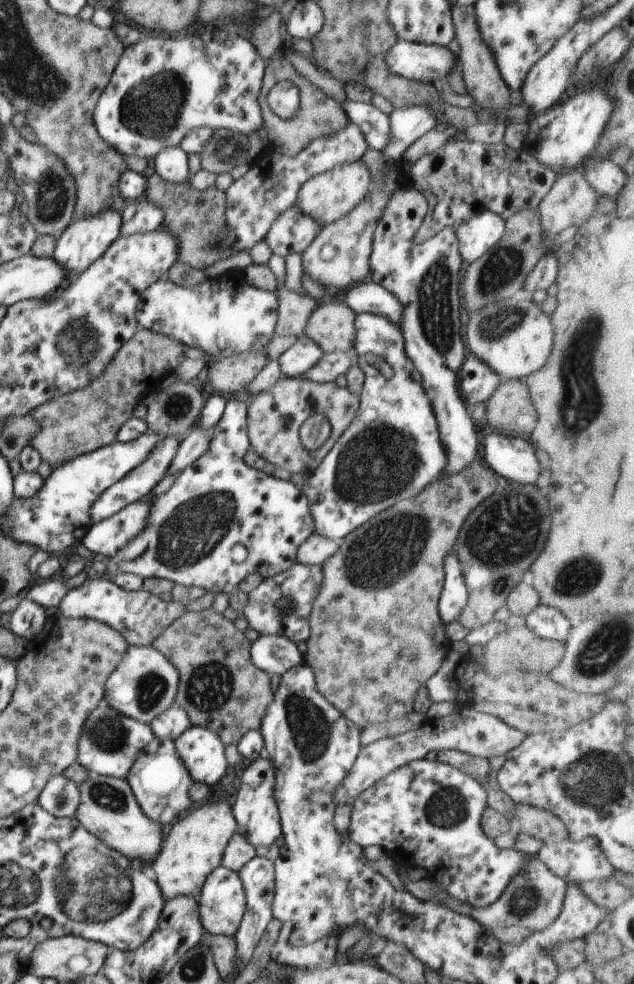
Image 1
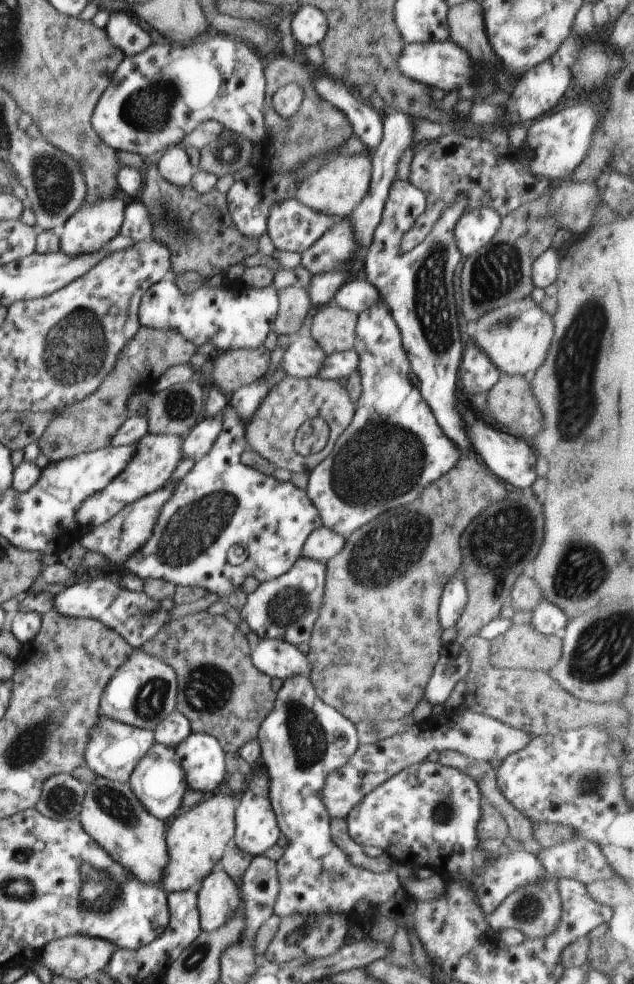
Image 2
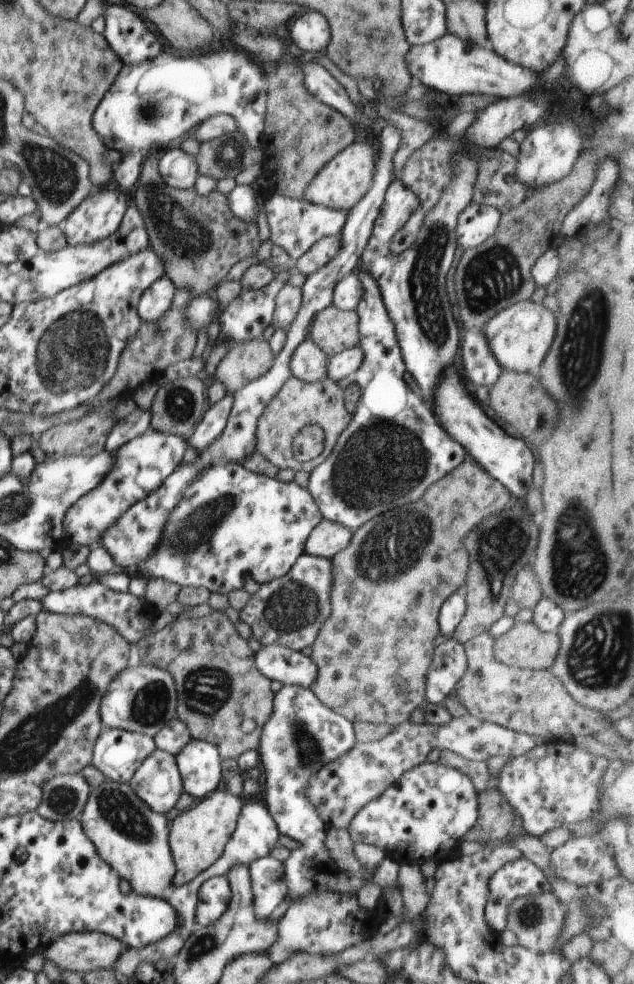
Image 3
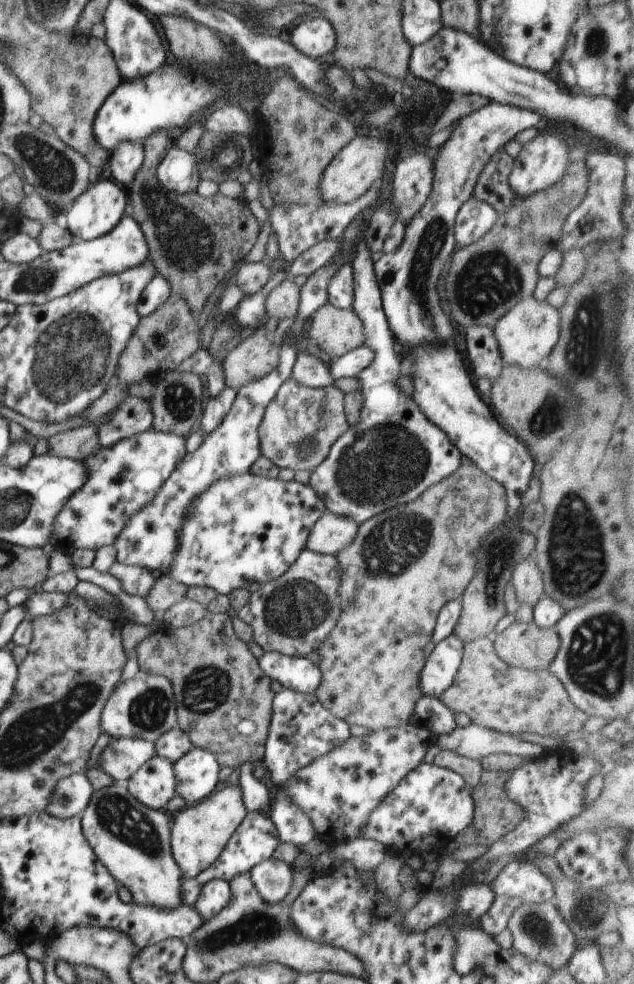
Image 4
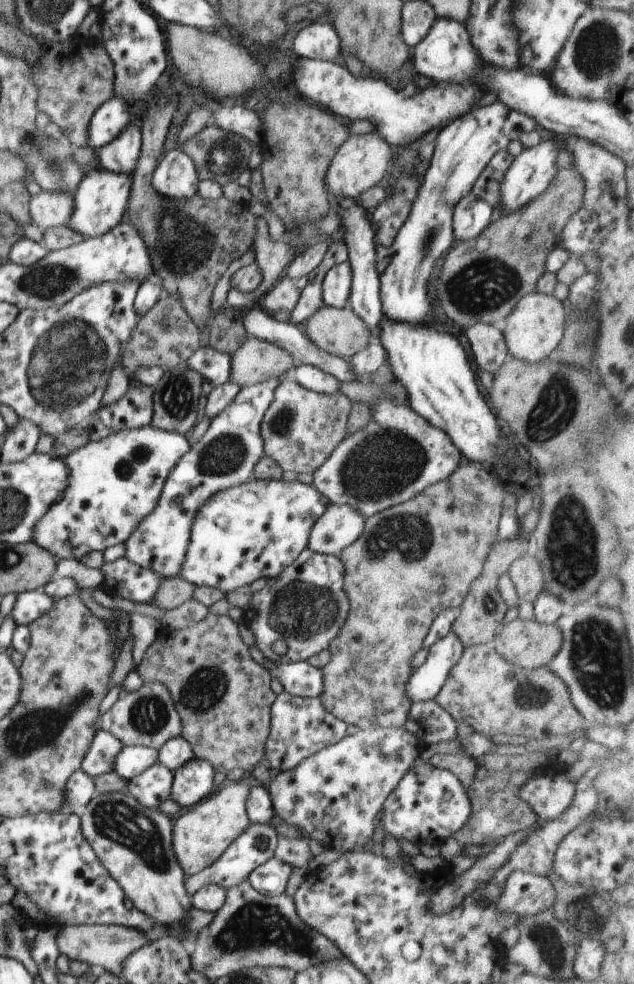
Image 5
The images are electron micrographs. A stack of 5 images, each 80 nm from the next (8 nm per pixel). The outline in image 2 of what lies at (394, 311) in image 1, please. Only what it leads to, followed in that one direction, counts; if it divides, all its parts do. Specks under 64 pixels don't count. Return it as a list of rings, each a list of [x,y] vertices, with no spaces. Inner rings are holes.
[[[362,274],[354,275],[335,294],[334,304],[344,310],[360,314],[374,303],[384,303],[379,290],[368,282]]]

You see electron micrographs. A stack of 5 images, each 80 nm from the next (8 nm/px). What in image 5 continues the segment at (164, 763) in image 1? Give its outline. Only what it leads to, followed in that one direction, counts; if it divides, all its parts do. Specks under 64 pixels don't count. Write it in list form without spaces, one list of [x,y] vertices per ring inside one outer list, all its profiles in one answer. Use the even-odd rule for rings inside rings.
[[[158,762],[131,778],[127,790],[142,806],[158,809],[159,804],[169,798],[172,783],[173,772]]]

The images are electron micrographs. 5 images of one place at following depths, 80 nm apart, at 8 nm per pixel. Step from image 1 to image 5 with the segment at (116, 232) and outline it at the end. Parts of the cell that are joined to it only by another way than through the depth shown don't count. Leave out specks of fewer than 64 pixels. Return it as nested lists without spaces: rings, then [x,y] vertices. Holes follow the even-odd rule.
[[[97,165],[89,166],[85,171],[86,174],[73,192],[74,210],[68,226],[89,239],[104,234],[121,223],[124,210],[128,208],[133,175],[110,172]]]

